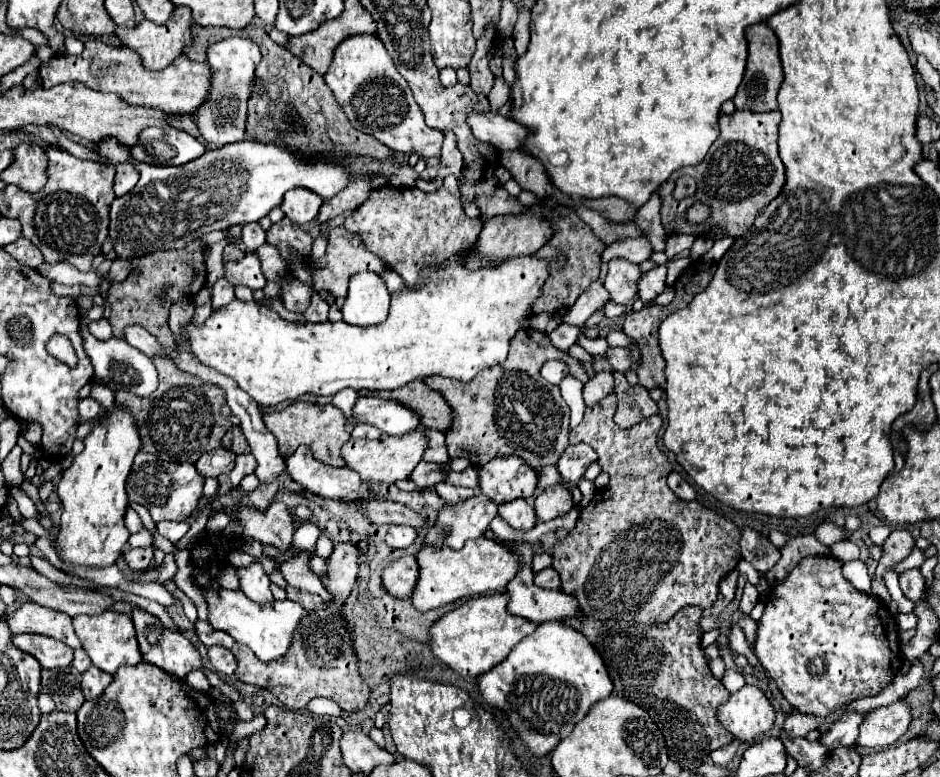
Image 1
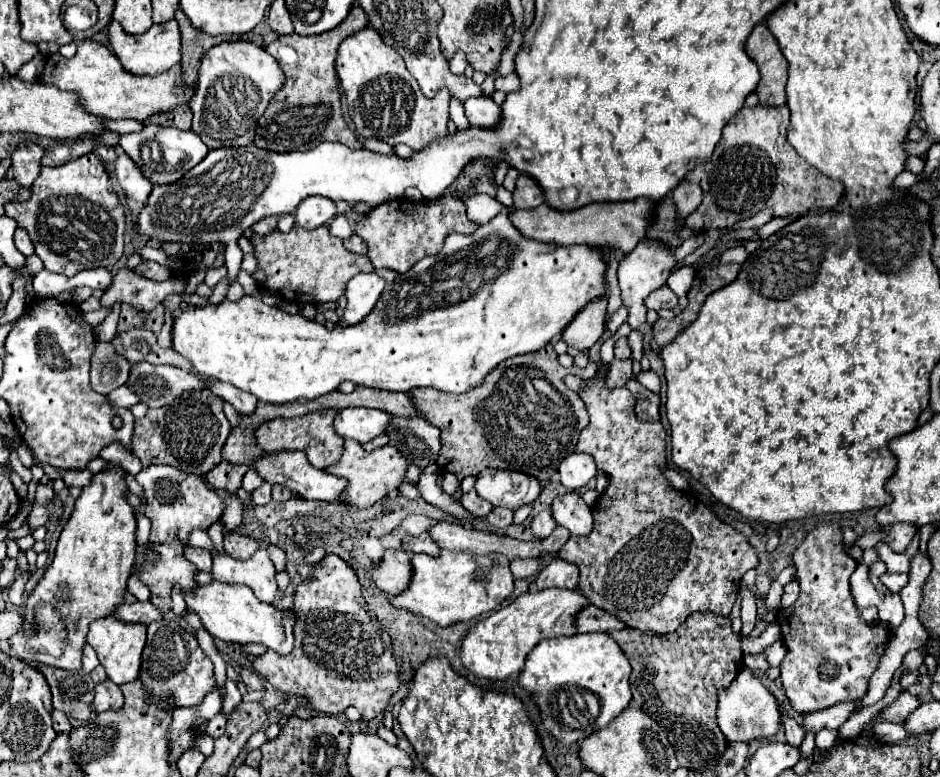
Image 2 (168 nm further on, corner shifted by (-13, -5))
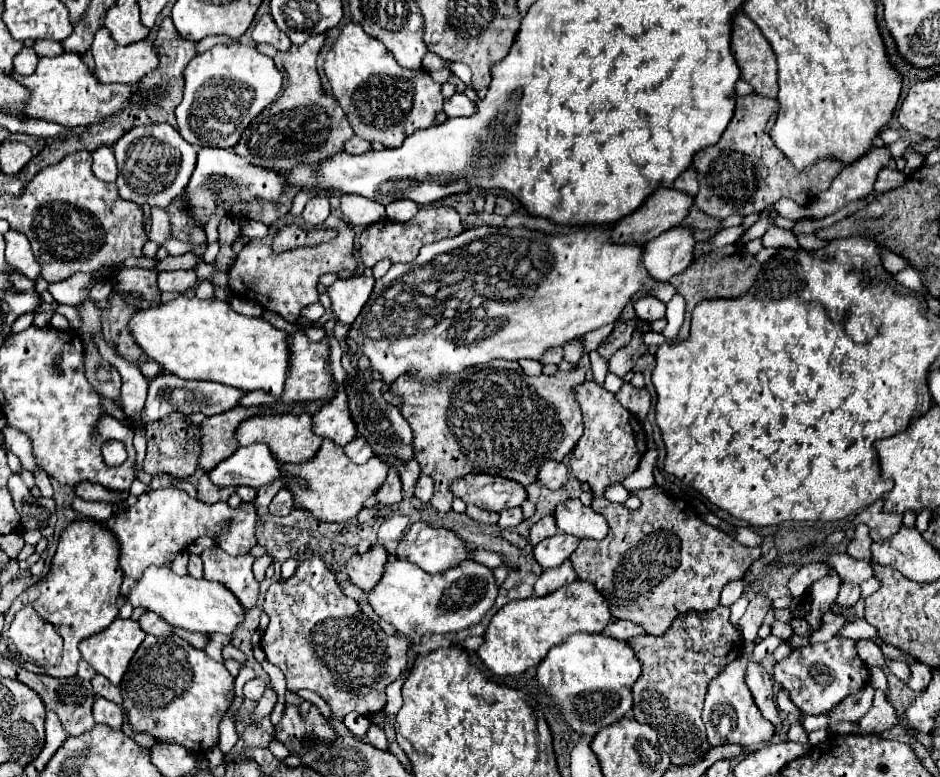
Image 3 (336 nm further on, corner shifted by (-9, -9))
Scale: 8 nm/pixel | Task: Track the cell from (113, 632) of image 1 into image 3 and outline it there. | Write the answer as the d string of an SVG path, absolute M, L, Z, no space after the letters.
M116 618L106 630L80 642L80 654L98 674L106 676L112 684L120 684L144 636L138 622Z

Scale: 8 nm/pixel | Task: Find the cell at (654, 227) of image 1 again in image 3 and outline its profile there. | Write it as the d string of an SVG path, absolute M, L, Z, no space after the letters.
M690 166L684 174L680 174L674 182L674 188L676 190L682 190L682 192L688 192L692 196L696 196L696 190L698 190L698 180L696 180L696 170Z

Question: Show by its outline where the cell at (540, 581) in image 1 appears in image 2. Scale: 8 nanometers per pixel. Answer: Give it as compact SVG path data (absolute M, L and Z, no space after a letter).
M556 558L538 574L536 586L538 590L546 590L546 588L572 590L578 586L578 570L570 562Z

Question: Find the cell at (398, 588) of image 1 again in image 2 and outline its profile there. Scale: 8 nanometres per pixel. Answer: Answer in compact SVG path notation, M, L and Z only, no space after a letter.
M386 550L382 562L374 566L372 580L388 596L402 594L414 576L412 562L404 550Z

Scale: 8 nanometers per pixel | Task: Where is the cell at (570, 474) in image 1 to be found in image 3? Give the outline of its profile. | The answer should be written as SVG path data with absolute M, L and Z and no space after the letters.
M544 460L536 474L538 482L548 490L560 490L568 482L568 468L564 462Z

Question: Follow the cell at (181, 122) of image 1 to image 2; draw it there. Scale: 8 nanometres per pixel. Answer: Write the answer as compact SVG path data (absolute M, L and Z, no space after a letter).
M125 119L125 120L106 120L104 127L107 131L118 132L119 134L125 134L130 132L141 131L145 125L138 120Z

